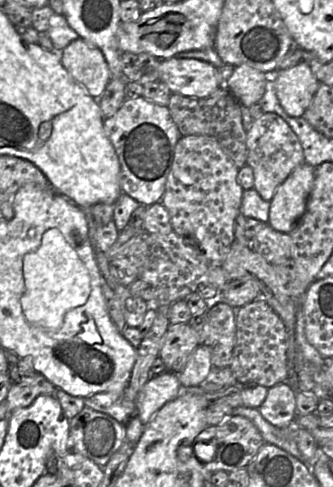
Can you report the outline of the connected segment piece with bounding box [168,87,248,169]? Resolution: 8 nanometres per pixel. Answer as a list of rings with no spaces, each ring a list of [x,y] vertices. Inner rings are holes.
[[[219,87],[206,98],[190,98],[172,93],[168,108],[182,136],[208,135],[213,137],[238,169],[246,165],[248,153],[246,131],[242,125],[242,106],[227,88]]]

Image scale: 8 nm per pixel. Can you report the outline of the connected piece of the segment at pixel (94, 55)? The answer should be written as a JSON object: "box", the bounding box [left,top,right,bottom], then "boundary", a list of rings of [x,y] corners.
{"box":[60,37,110,97],"boundary":[[[79,37],[61,50],[60,61],[71,78],[92,97],[102,95],[110,81],[110,71],[96,46]]]}

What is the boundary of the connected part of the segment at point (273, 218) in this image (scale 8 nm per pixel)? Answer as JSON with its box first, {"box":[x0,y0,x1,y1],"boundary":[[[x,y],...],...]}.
{"box":[268,163,314,234],"boundary":[[[307,163],[297,166],[277,188],[270,201],[268,224],[289,234],[306,210],[314,183],[314,169]]]}

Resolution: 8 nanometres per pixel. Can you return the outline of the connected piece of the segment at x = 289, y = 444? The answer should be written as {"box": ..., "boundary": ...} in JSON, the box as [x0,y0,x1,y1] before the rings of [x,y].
{"box":[234,406,302,460],"boundary":[[[239,406],[234,408],[234,415],[243,416],[249,419],[259,430],[264,443],[275,445],[295,458],[302,460],[302,454],[300,453],[296,442],[288,438],[281,429],[278,429],[267,422],[257,408]]]}

